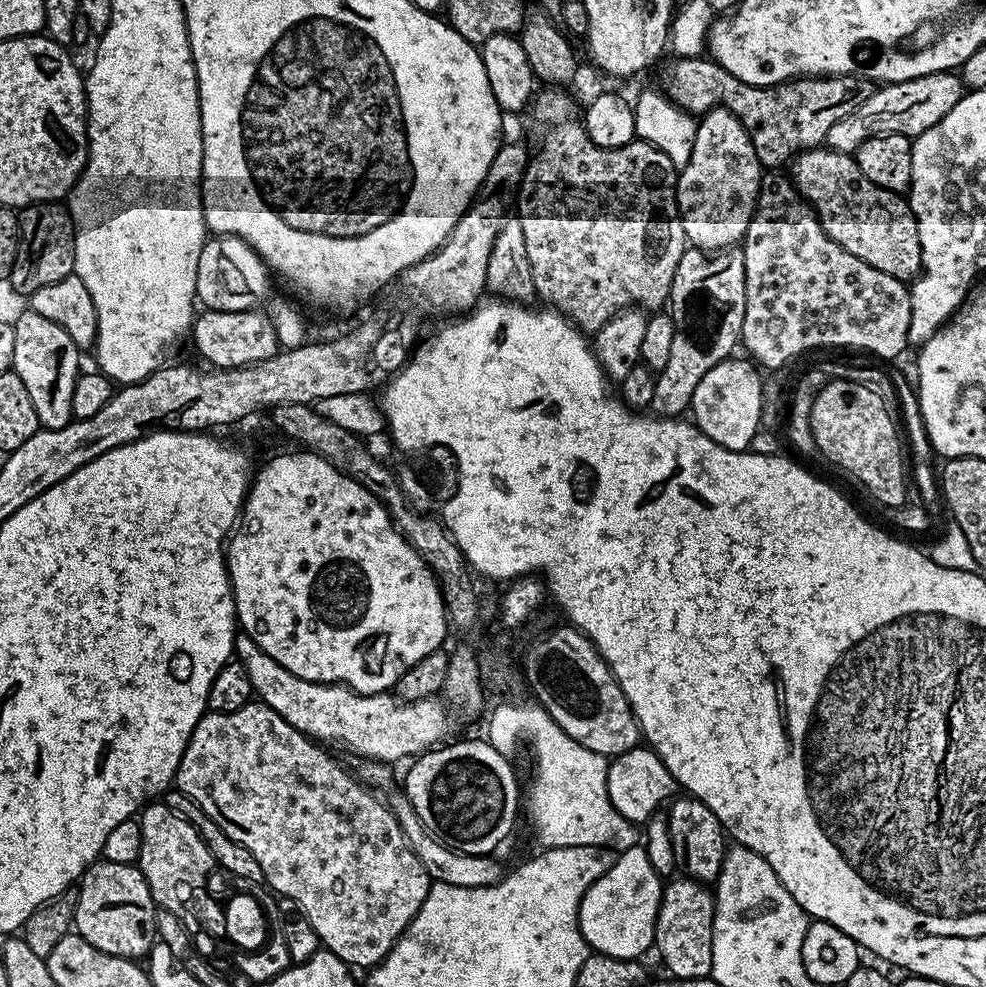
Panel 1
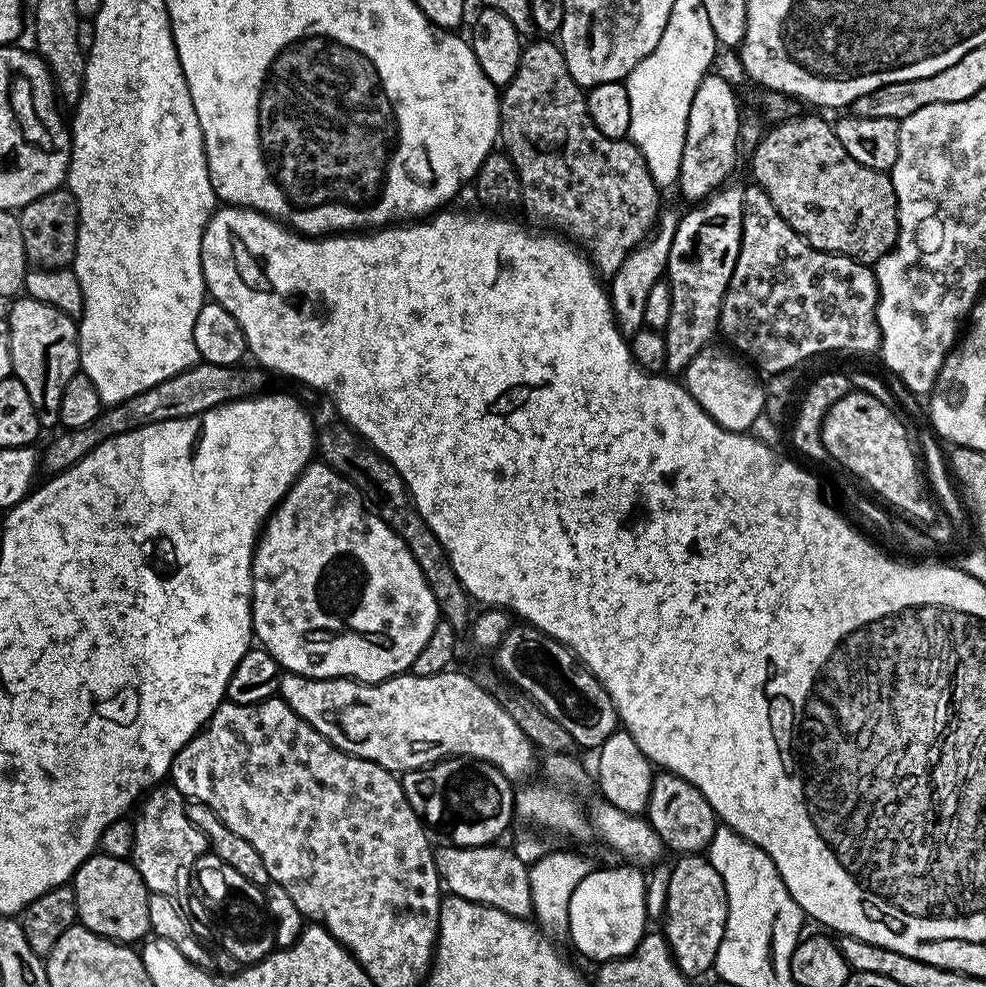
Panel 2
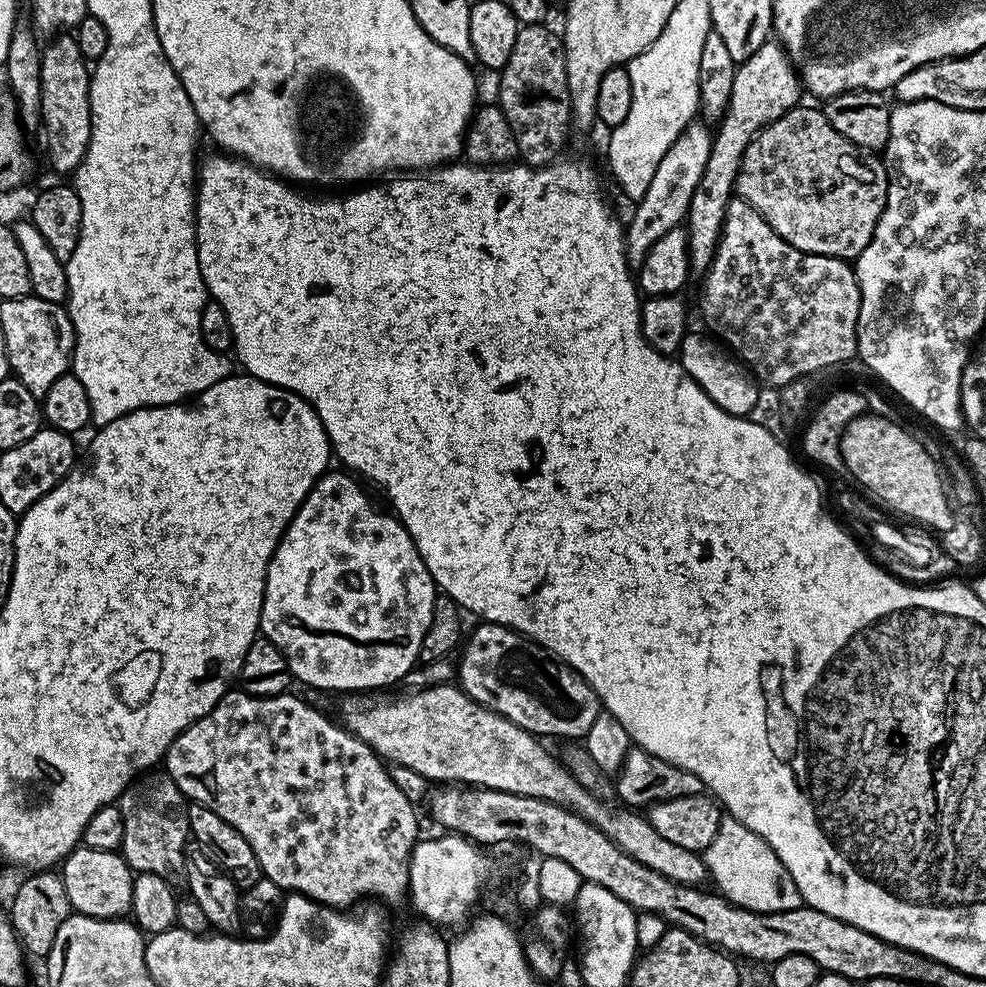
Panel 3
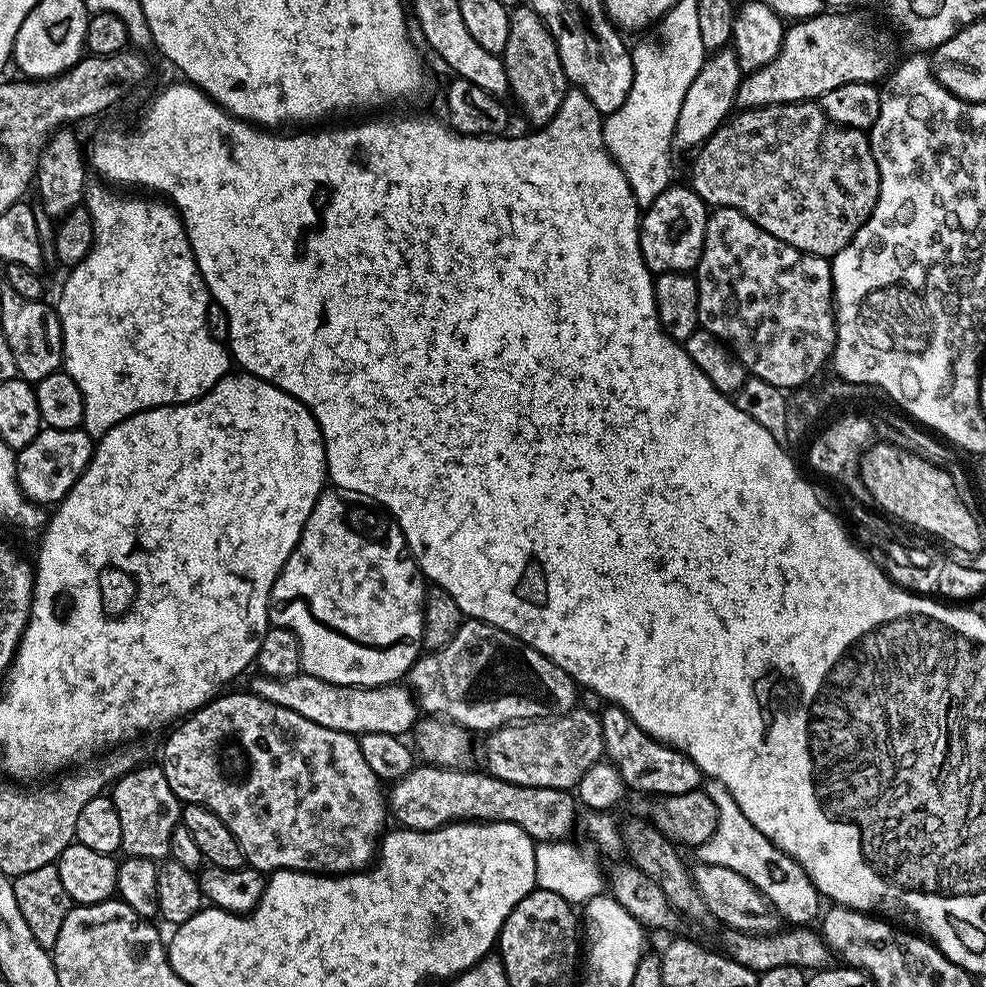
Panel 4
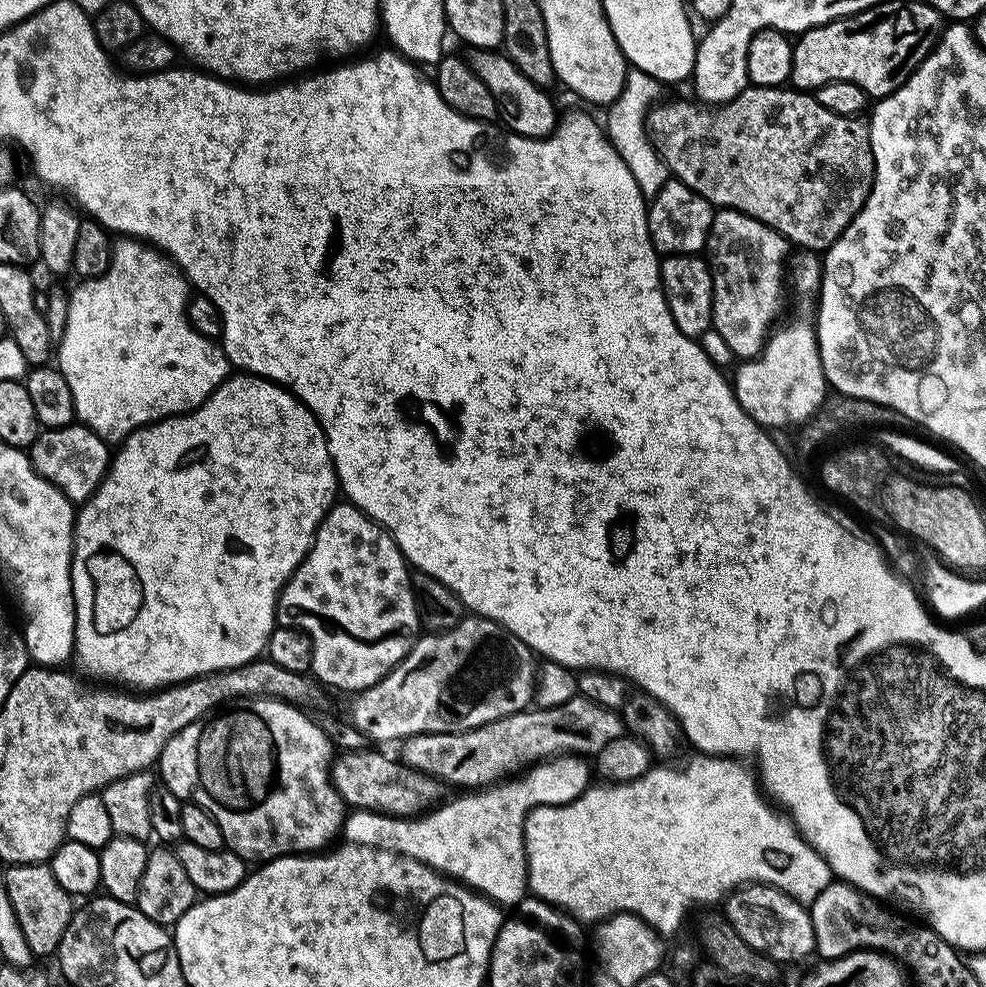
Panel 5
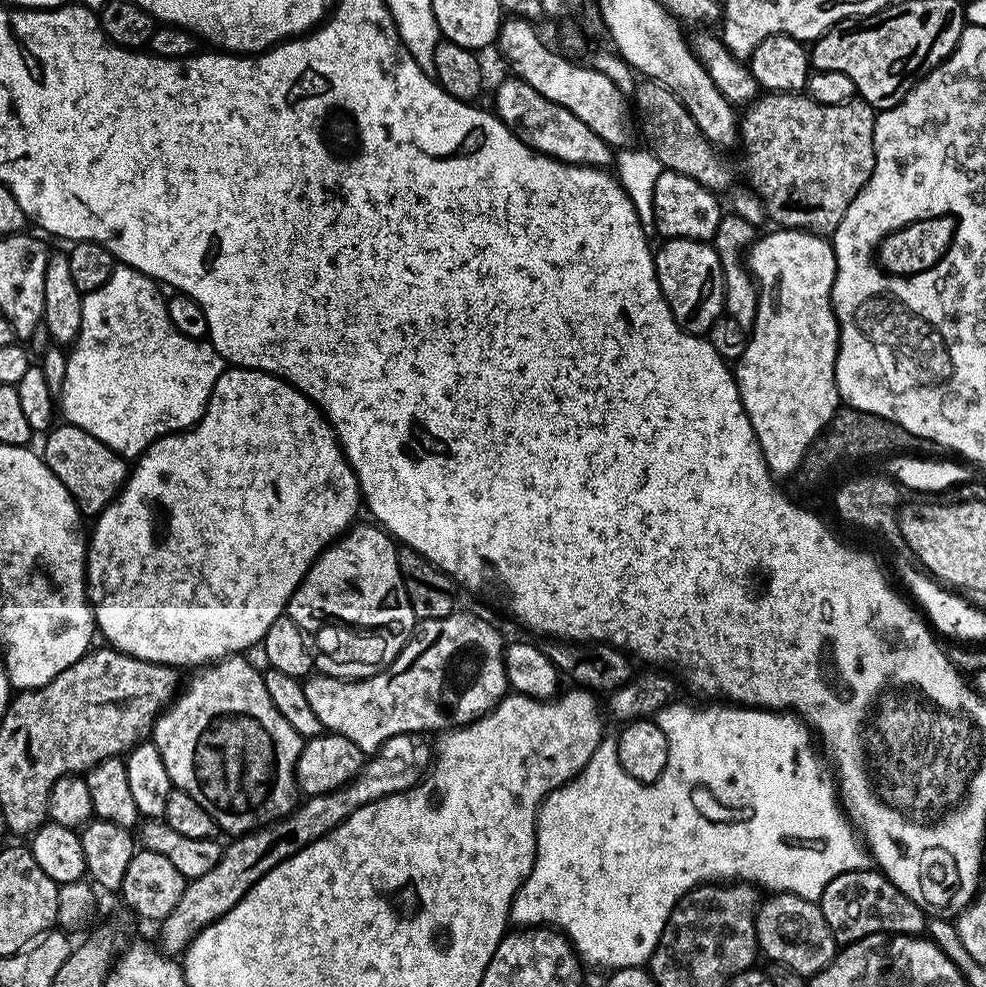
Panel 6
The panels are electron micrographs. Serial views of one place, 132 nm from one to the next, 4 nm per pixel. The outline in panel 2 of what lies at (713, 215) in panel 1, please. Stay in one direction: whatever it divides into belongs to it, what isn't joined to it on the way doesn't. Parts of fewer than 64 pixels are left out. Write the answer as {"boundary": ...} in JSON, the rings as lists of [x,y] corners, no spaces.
{"boundary":[[[709,74],[698,82],[698,90],[694,90],[694,102],[690,102],[690,118],[686,122],[686,142],[682,146],[682,166],[680,167],[680,178],[678,189],[688,202],[703,202],[721,187],[725,182],[733,179],[732,171],[736,168],[736,159],[742,153],[740,143],[740,121],[742,111],[740,104],[736,101],[736,92],[732,84],[724,76]]]}

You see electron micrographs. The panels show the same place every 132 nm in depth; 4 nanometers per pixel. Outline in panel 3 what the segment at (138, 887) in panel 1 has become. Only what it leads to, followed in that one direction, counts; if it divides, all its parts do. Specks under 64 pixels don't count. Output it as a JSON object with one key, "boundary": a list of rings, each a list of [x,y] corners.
{"boundary":[[[78,846],[62,861],[62,875],[66,898],[70,898],[73,913],[103,920],[124,918],[132,910],[132,882],[134,873],[120,852],[90,850]]]}

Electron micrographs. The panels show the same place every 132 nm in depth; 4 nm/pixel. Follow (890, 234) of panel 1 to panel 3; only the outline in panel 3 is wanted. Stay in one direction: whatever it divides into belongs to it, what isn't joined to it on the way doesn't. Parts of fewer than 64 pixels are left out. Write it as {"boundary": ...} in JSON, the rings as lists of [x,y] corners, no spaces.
{"boundary":[[[819,107],[791,108],[782,118],[763,128],[746,146],[742,166],[738,170],[735,195],[744,200],[790,246],[810,256],[832,256],[836,260],[855,261],[874,238],[874,230],[882,218],[888,197],[888,169],[879,155],[854,146],[826,118]]]}

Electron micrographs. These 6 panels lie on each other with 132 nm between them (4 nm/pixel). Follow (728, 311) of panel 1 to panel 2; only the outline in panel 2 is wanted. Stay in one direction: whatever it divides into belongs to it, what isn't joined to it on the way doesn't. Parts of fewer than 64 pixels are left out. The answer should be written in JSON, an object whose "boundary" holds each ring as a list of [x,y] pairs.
{"boundary":[[[728,182],[716,189],[707,200],[697,203],[681,215],[674,242],[670,242],[670,258],[666,279],[670,286],[670,318],[662,331],[666,338],[666,369],[680,374],[701,350],[718,336],[720,311],[726,286],[738,262],[742,230],[746,215],[744,188]]]}

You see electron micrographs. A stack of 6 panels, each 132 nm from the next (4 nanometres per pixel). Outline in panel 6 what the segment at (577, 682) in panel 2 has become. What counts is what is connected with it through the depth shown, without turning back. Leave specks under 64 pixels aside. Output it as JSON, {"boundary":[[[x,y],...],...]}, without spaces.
{"boundary":[[[457,610],[451,612],[446,618],[430,618],[429,620],[419,621],[416,625],[416,631],[412,633],[412,638],[408,645],[398,654],[398,658],[394,658],[394,662],[387,664],[375,676],[366,676],[362,680],[343,680],[337,676],[325,676],[323,674],[312,674],[303,681],[304,693],[306,694],[306,702],[310,702],[310,710],[314,710],[314,715],[318,718],[318,722],[322,722],[325,730],[332,734],[339,734],[350,738],[350,742],[354,742],[354,746],[358,746],[365,754],[375,754],[380,751],[390,738],[394,738],[398,734],[439,734],[449,728],[462,728],[466,724],[473,724],[480,716],[485,716],[487,712],[495,708],[499,700],[503,700],[509,691],[509,685],[506,674],[506,666],[504,665],[504,651],[506,640],[500,637],[500,632],[488,620],[483,620],[480,616],[475,616],[472,612],[463,612]]]}

